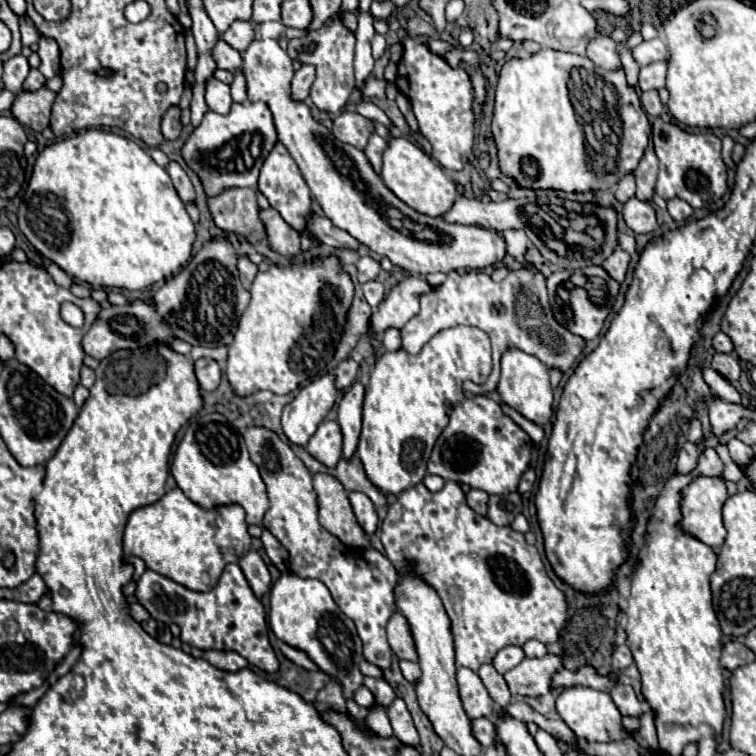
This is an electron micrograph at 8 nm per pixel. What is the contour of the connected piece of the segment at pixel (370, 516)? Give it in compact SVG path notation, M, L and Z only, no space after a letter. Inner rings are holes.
M352 491L348 495L348 499L352 503L352 509L354 509L354 515L356 515L358 523L362 525L362 529L368 535L372 535L376 531L376 527L378 527L378 515L376 515L376 509L374 509L372 501L360 491Z

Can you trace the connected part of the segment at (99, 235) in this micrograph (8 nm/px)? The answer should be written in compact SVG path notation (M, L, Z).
M102 129L82 131L74 137L66 137L62 141L56 141L56 143L48 145L44 151L38 153L32 177L28 181L28 187L24 191L24 197L22 197L22 203L20 203L20 209L18 209L18 227L26 235L26 239L42 255L52 259L56 265L60 265L74 279L86 281L92 287L122 287L122 289L128 289L128 291L146 289L148 285L152 285L156 281L164 281L164 279L170 279L172 275L176 275L190 261L192 243L196 239L196 227L194 227L190 215L186 213L186 207L184 207L182 199L178 197L166 169L160 167L158 163L154 163L152 157L140 145L136 145L134 141L130 141L126 137L120 137L116 133L110 133L110 131L102 131Z

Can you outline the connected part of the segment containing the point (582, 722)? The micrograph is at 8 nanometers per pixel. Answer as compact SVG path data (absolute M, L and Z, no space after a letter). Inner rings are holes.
M570 687L564 689L556 701L558 715L564 719L564 723L578 735L588 741L600 741L600 743L610 743L610 741L622 741L628 739L630 733L622 725L622 715L618 713L618 707L614 705L612 697L608 691L598 691L598 689L586 689L586 687Z

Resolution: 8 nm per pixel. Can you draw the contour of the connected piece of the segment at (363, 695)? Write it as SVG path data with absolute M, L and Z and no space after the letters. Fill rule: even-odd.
M360 687L356 693L354 693L354 701L358 703L358 705L362 705L362 707L370 707L372 703L374 703L374 697L372 697L372 693L368 691L368 687Z

